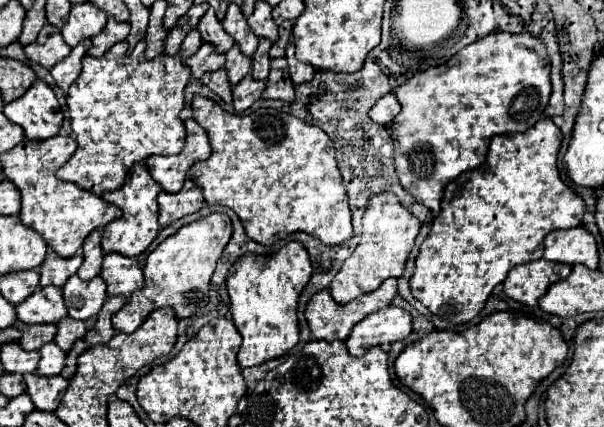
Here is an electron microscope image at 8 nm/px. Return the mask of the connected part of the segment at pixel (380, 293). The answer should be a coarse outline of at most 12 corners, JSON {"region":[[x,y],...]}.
{"region":[[396,279],[346,305],[328,291],[306,307],[312,337],[346,341],[366,315],[388,307]]}

